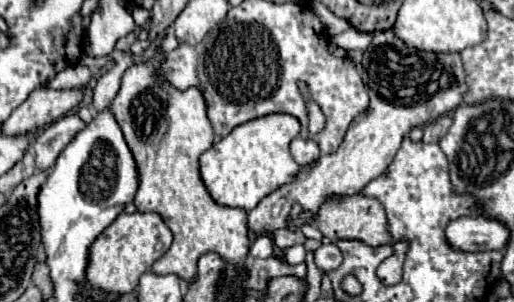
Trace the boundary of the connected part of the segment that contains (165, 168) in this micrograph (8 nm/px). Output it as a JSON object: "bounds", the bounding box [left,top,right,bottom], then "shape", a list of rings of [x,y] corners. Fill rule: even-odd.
{"bounds":[110,56,250,284],"shape":[[[156,56],[148,62],[130,66],[110,104],[138,170],[134,204],[138,212],[156,212],[162,216],[174,236],[170,250],[152,264],[152,272],[158,276],[176,274],[192,284],[198,276],[198,258],[216,252],[228,266],[246,276],[246,258],[250,252],[246,212],[216,204],[198,170],[200,154],[214,144],[214,130],[206,116],[204,98],[198,88],[180,92],[168,82],[158,82],[154,72],[160,66],[160,58],[162,56]]]}

